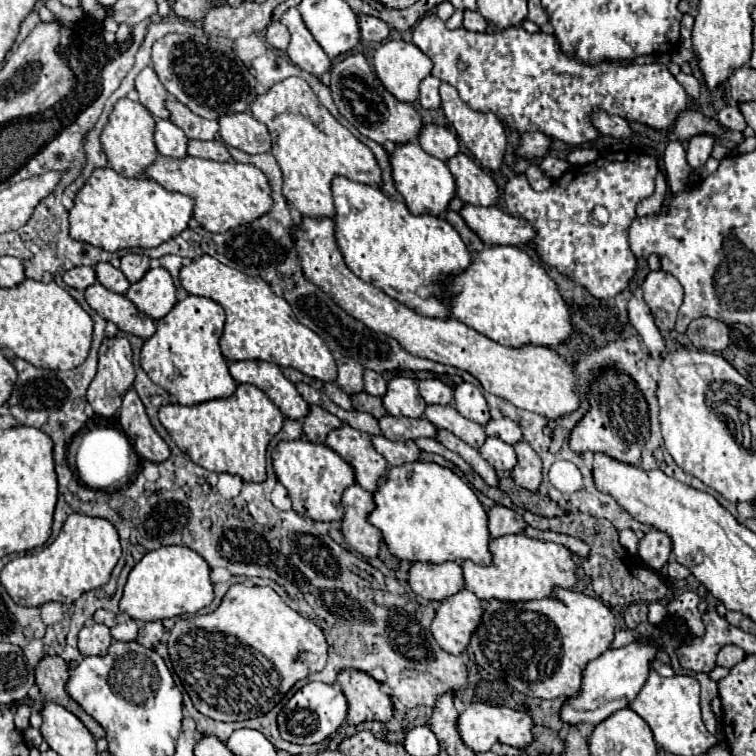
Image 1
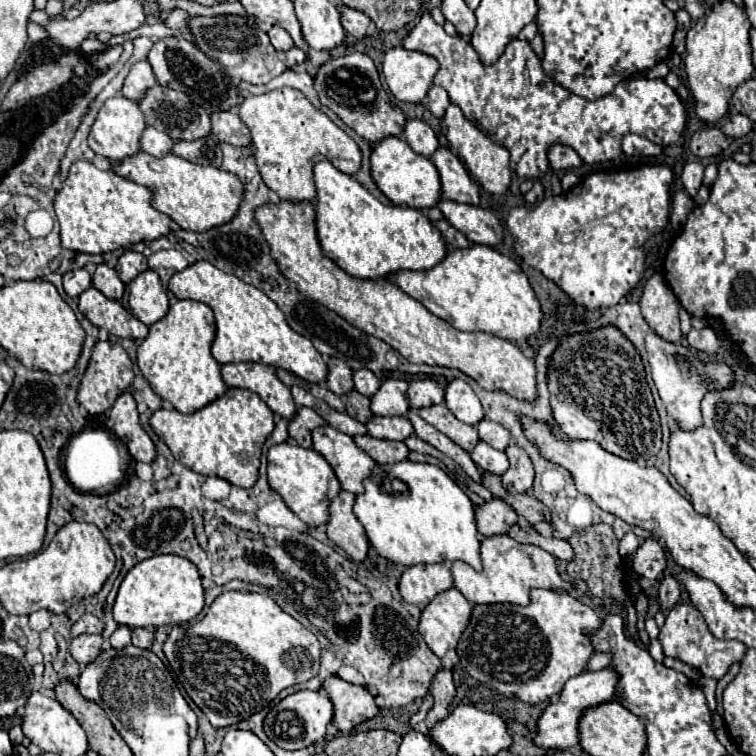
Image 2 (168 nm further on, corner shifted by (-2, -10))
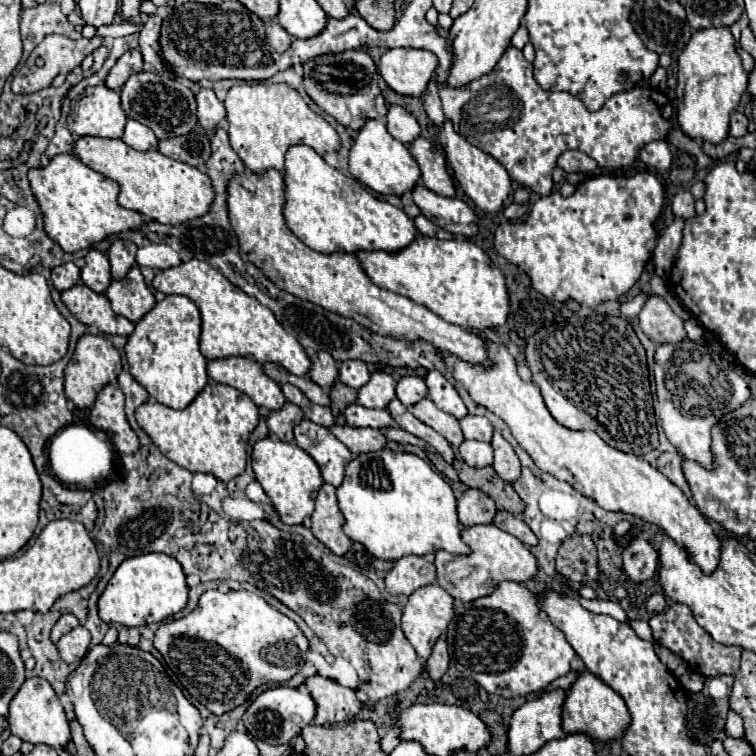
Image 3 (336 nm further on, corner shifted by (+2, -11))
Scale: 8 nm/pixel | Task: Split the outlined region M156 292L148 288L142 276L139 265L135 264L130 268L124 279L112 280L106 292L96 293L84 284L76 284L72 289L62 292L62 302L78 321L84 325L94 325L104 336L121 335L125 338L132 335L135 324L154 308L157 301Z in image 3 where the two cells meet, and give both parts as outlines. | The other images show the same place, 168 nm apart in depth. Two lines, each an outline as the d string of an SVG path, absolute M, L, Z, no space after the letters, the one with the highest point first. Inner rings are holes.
M137 264L130 268L124 279L112 280L103 295L110 300L116 315L126 317L135 324L157 303L154 299L156 292L148 288Z
M76 284L72 289L62 292L62 302L78 321L84 325L94 325L104 336L132 335L135 323L114 313L110 300L103 293L96 293L84 284Z

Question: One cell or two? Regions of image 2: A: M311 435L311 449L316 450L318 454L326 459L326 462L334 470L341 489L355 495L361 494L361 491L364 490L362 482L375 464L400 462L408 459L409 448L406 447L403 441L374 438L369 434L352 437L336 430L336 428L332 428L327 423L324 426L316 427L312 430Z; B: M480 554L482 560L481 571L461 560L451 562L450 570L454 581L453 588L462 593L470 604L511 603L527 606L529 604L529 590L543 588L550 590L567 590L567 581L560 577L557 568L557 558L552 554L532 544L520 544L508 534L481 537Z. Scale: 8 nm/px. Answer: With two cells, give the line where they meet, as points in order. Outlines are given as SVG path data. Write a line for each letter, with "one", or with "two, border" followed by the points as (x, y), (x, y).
A: two, border (353, 437), (353, 441), (376, 463)
B: one

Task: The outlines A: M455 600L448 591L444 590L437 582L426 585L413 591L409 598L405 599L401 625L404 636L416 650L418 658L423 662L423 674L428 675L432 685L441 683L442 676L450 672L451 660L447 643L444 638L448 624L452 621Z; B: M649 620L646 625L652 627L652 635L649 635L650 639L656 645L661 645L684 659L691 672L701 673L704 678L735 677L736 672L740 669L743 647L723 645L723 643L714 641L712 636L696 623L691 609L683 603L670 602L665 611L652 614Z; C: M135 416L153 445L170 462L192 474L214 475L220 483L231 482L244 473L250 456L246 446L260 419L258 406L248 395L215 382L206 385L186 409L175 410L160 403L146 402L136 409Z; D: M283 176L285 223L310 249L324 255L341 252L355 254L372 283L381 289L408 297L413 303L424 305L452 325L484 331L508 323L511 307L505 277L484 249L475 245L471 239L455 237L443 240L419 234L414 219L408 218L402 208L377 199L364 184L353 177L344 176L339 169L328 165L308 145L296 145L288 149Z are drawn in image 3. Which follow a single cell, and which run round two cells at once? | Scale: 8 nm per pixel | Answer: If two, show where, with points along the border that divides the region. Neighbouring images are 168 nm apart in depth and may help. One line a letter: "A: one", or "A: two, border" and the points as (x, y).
A: two, border (443, 636), (441, 635), (435, 641), (428, 655), (426, 663), (428, 674)
B: one
C: one
D: two, border (419, 234), (411, 243), (397, 251), (357, 250), (354, 253)

